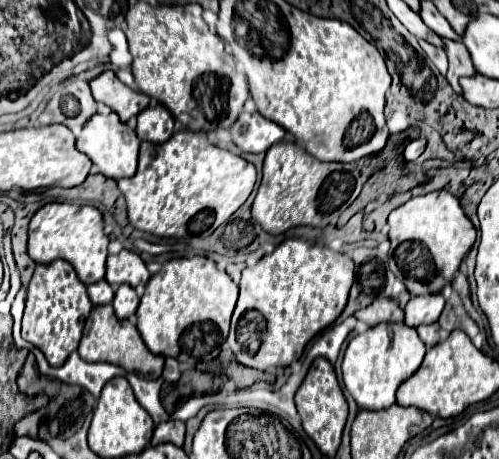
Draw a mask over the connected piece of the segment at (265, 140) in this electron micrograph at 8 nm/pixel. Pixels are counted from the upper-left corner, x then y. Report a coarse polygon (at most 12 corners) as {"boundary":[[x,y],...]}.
{"boundary":[[242,111],[230,127],[234,145],[264,153],[286,135],[258,111]]}

